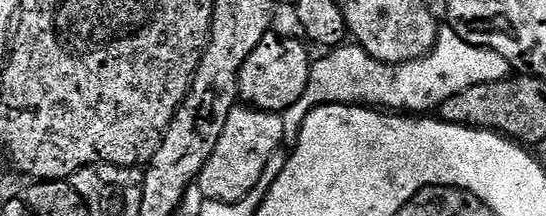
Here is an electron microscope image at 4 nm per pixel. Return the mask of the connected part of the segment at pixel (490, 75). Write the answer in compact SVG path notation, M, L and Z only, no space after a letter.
M450 28L441 29L437 33L436 47L431 54L413 62L404 62L401 66L391 66L374 60L374 56L370 56L363 48L355 44L341 44L329 49L325 54L328 54L325 58L317 57L313 61L306 92L302 92L302 96L298 96L298 100L289 110L283 111L285 143L295 143L296 139L300 137L300 129L306 116L319 106L363 104L369 108L387 108L392 112L411 112L413 115L420 116L425 112L435 111L452 94L459 94L468 86L476 86L479 82L501 82L510 74L508 61L502 56L498 56L498 52L484 50L480 46L472 46Z

